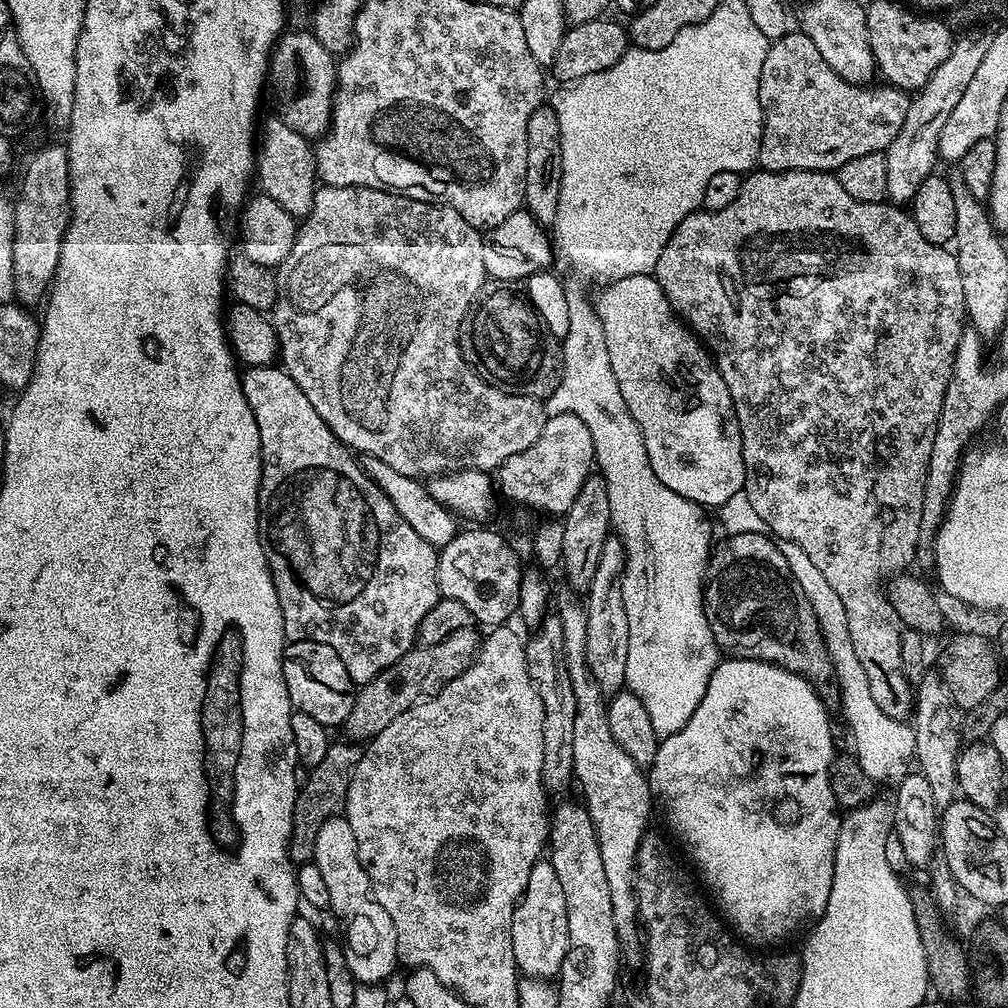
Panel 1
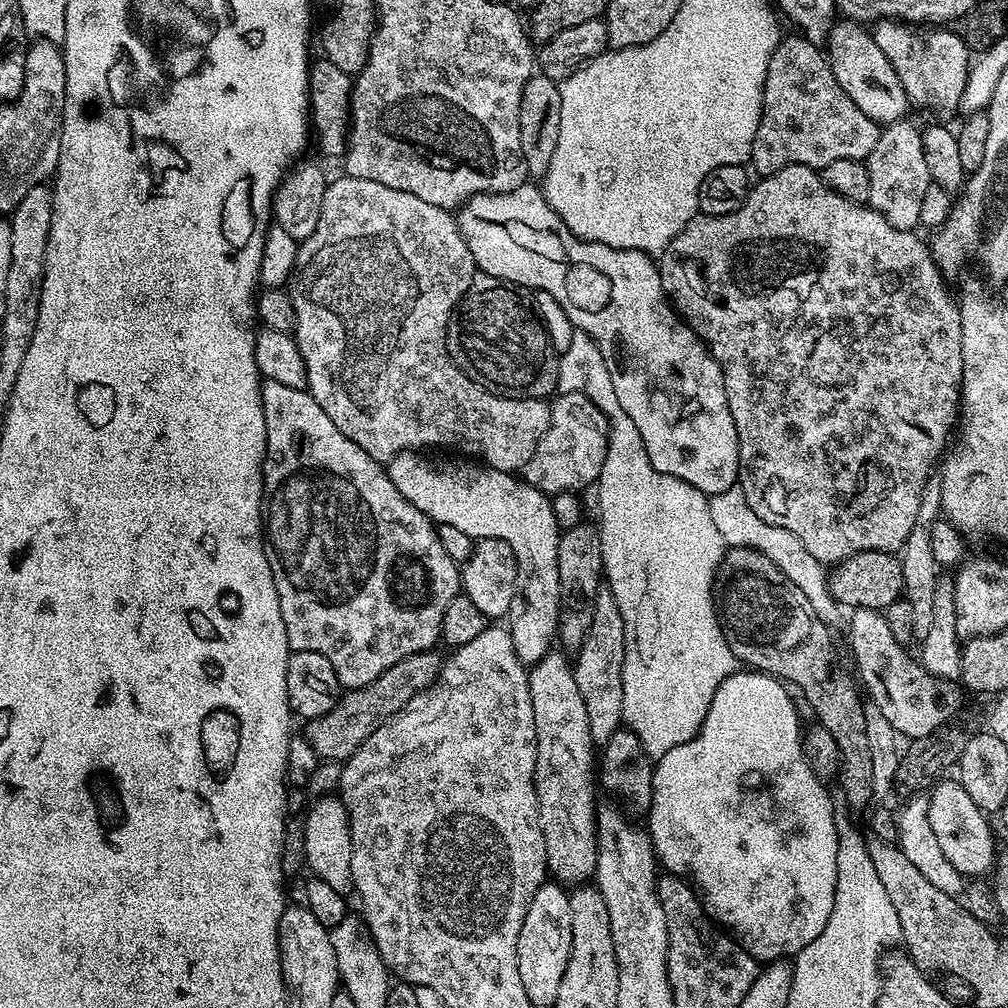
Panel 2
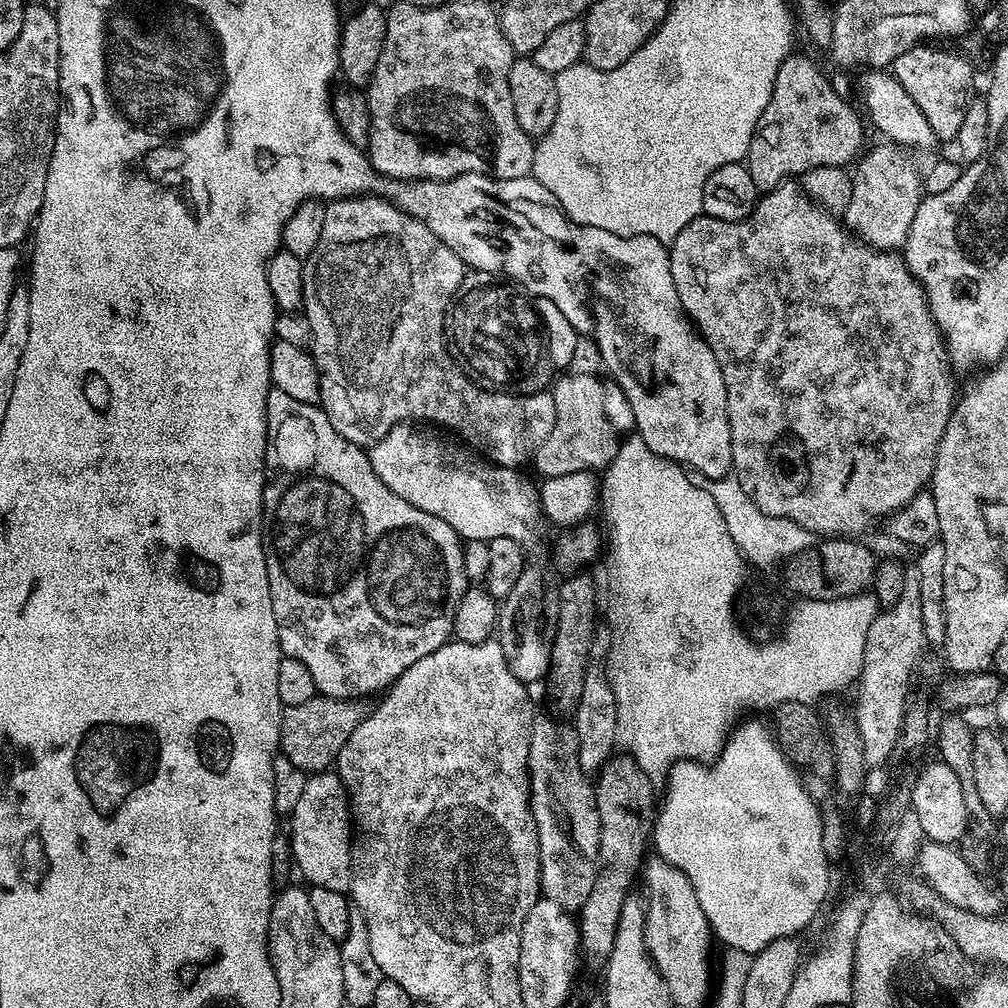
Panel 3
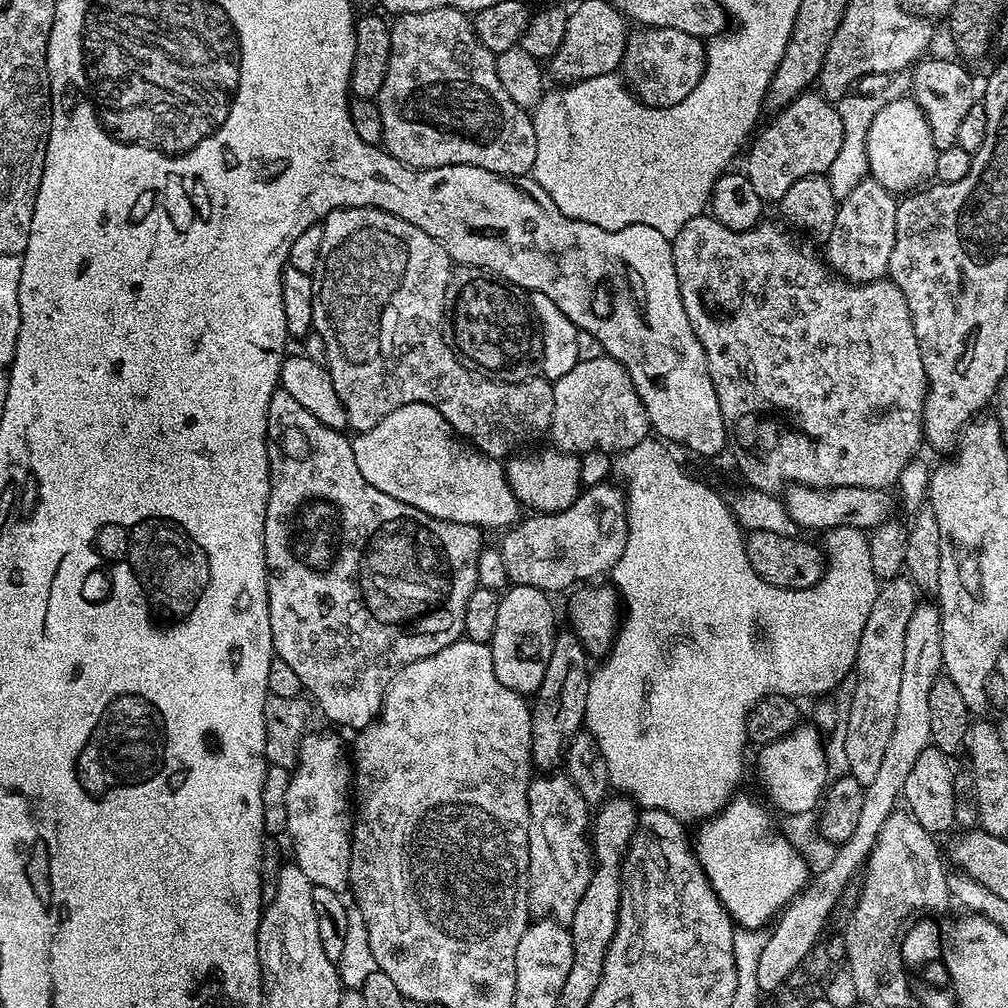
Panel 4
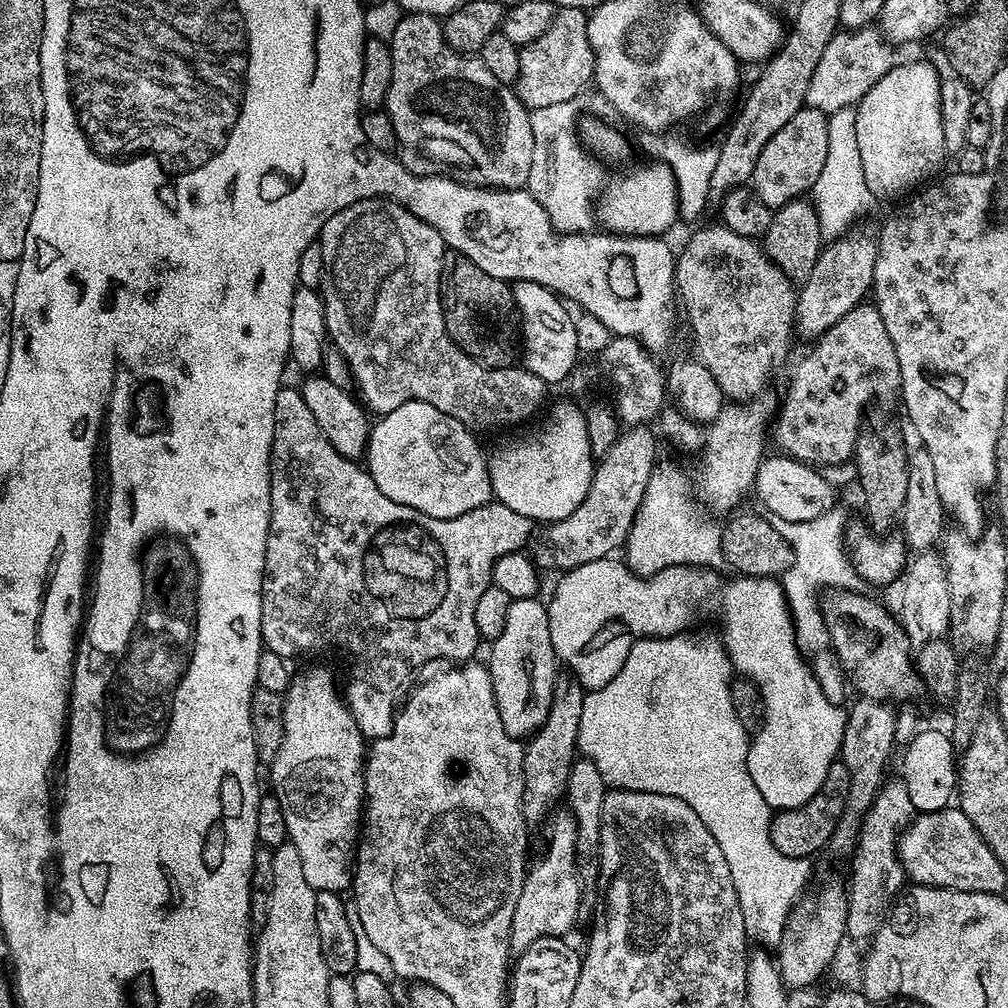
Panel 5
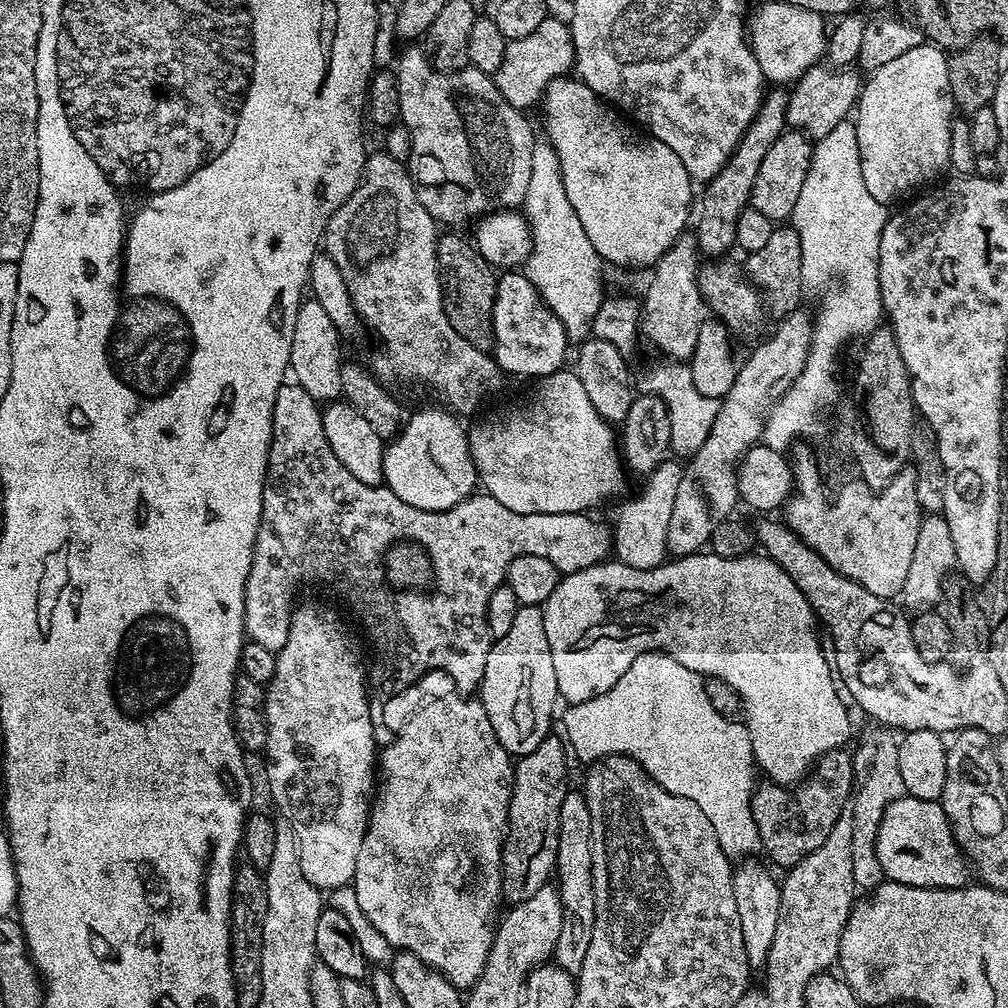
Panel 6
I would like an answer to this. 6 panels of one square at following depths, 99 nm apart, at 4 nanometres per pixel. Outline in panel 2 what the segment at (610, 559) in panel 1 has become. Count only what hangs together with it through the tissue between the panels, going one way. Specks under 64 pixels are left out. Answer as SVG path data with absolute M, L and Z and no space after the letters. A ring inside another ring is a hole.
M604 586L594 602L590 634L586 634L579 652L575 653L572 669L574 682L578 682L582 702L586 705L593 745L602 746L610 734L622 727L622 662L625 658L626 626L622 622L622 613L618 611L618 602L614 602L614 594Z

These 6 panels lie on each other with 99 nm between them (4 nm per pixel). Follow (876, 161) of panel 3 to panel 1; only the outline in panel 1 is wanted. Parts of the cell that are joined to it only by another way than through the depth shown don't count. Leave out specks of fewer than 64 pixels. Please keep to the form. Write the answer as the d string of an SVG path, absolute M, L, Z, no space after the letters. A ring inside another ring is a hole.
M972 30L960 34L952 41L950 54L946 54L946 62L930 74L930 82L911 97L906 122L902 122L902 130L898 130L898 138L884 152L886 158L886 190L887 199L897 206L907 205L914 198L918 186L933 175L935 164L938 164L938 138L942 134L942 126L946 126L946 118L950 118L950 110L958 106L966 86L970 86L982 58L986 58L986 50L990 50L992 36L984 30Z

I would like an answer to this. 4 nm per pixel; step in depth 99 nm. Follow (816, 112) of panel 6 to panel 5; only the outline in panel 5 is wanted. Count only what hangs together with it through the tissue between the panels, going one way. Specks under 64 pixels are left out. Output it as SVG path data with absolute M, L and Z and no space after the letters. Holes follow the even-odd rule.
M879 27L837 31L836 36L826 42L826 50L822 50L822 58L806 90L805 105L826 114L840 114L856 106L874 84L893 68L892 51L893 45L885 40Z

